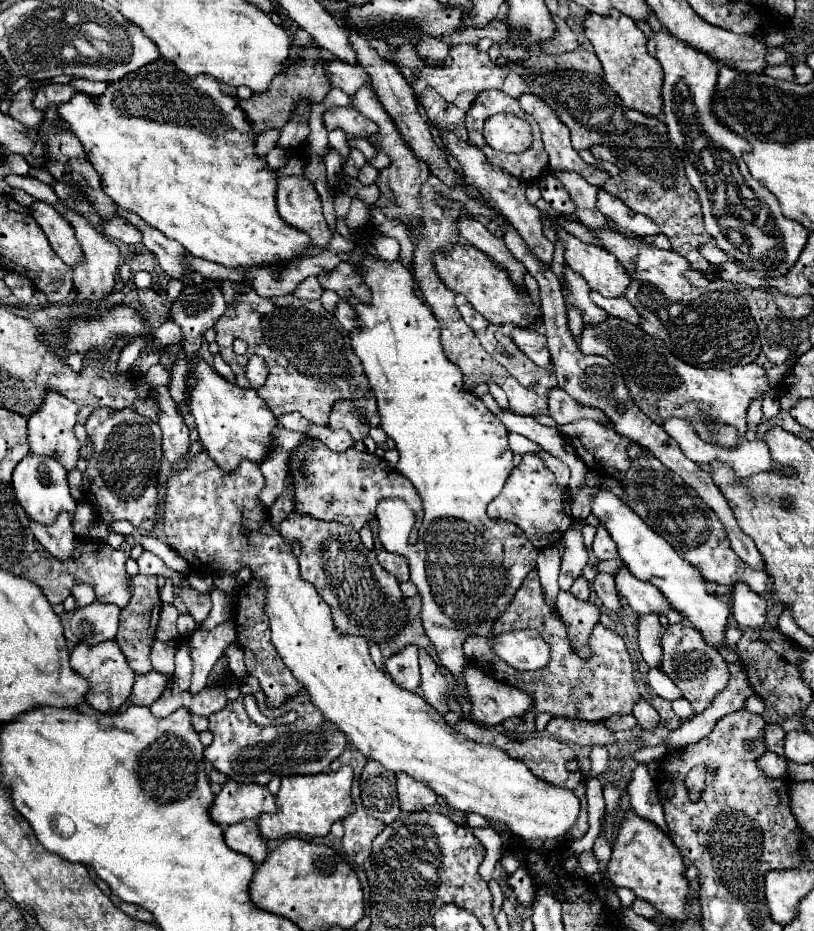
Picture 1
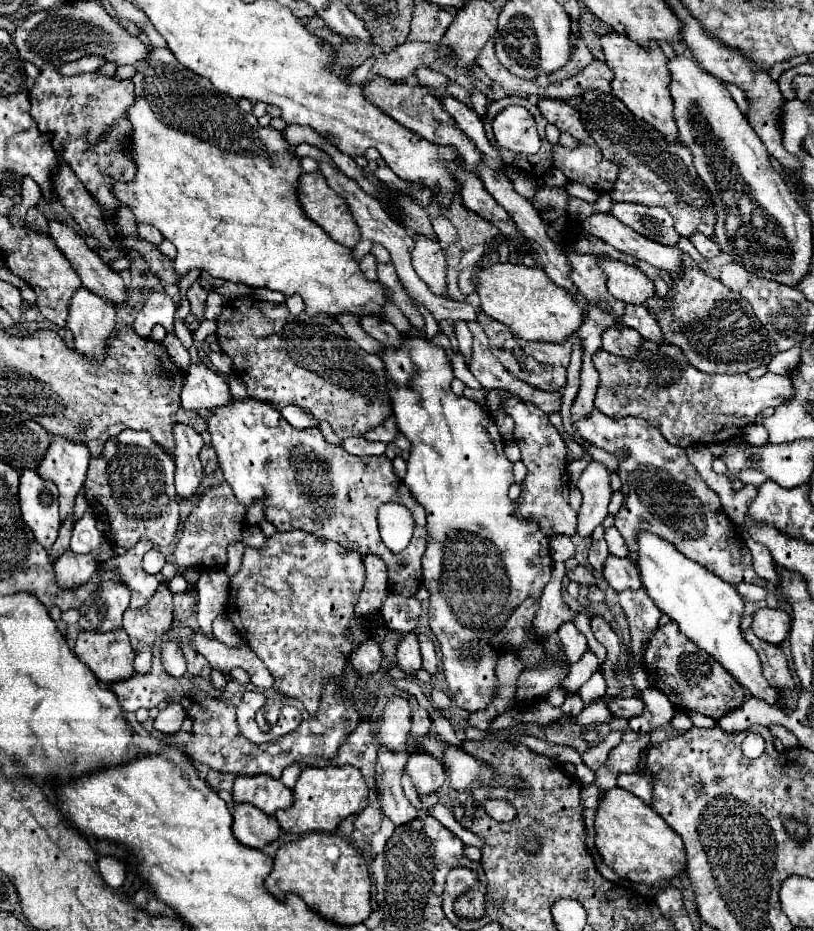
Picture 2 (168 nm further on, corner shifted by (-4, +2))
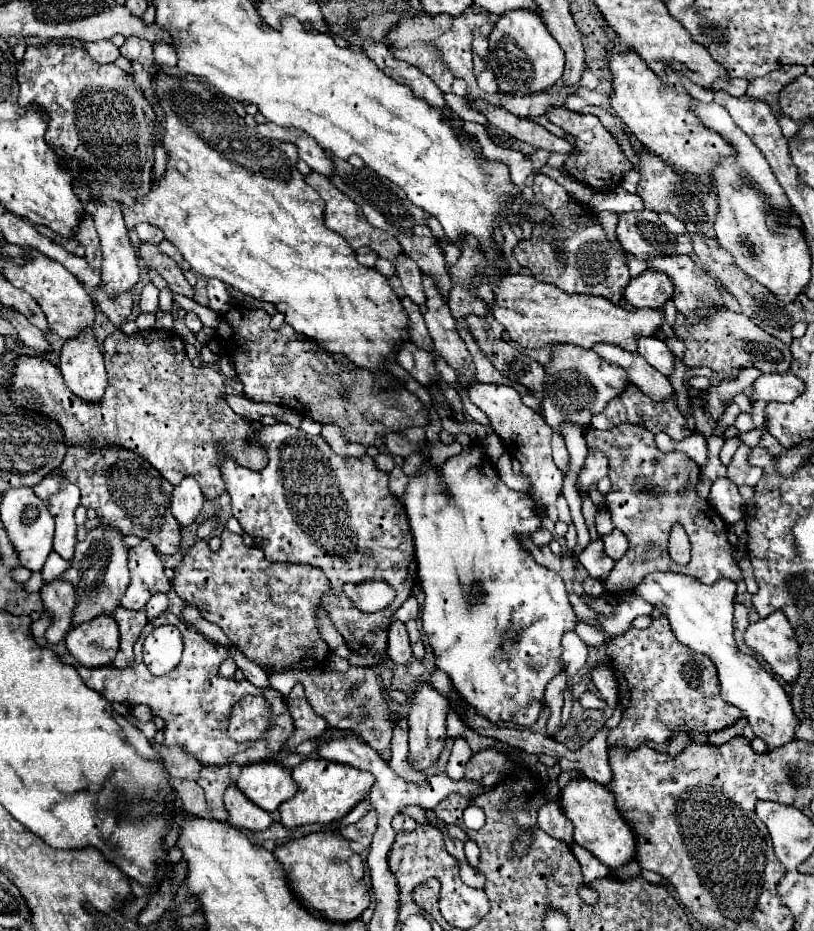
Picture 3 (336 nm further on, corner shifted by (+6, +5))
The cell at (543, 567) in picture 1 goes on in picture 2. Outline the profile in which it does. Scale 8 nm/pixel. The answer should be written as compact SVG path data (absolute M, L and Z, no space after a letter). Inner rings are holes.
M572 622L562 624L562 628L558 630L558 634L560 634L560 640L564 644L564 654L566 654L568 662L570 664L578 662L582 658L582 654L588 650L586 636L580 634L580 630Z

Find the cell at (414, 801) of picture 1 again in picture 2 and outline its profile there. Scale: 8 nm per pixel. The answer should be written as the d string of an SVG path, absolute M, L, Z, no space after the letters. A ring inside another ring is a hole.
M416 748L410 754L406 770L408 770L418 794L438 792L438 788L446 780L446 768L444 768L442 760L438 760L424 748Z

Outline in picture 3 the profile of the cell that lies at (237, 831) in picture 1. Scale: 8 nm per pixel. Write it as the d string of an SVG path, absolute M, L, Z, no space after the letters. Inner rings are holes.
M230 785L224 793L224 805L228 811L228 821L240 831L264 831L270 827L272 817L268 811L254 805L238 787Z

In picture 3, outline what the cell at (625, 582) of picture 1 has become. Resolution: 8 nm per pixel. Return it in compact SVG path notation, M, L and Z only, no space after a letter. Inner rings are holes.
M590 541L588 547L578 555L580 565L584 565L590 573L590 577L602 579L604 575L608 575L614 567L614 559L608 559L608 555L604 555L604 545L602 541Z

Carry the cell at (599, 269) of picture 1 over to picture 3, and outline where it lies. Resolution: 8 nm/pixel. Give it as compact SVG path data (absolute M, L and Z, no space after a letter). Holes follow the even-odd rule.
M646 269L642 275L632 277L630 283L624 287L624 301L632 307L660 307L670 299L674 293L672 283L664 273Z

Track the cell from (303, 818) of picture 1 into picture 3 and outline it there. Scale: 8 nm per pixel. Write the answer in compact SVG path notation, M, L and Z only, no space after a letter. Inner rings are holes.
M308 759L292 769L292 779L298 783L298 793L278 807L280 823L286 829L296 829L308 823L332 823L342 819L356 803L368 799L374 775L326 759Z

